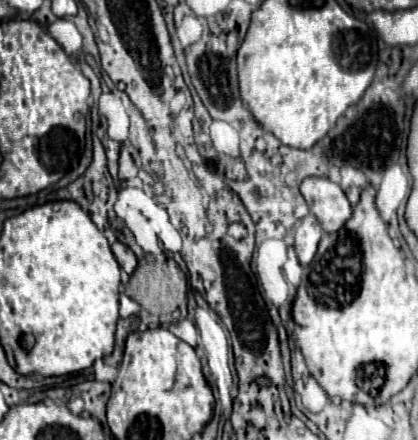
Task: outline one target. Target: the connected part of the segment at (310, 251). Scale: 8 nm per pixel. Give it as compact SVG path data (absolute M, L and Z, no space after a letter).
M308 214L306 218L300 220L300 224L296 228L296 234L294 234L294 250L296 250L298 260L300 260L302 266L310 264L310 260L314 258L318 242L322 238L322 232L324 230L318 224L314 214Z

